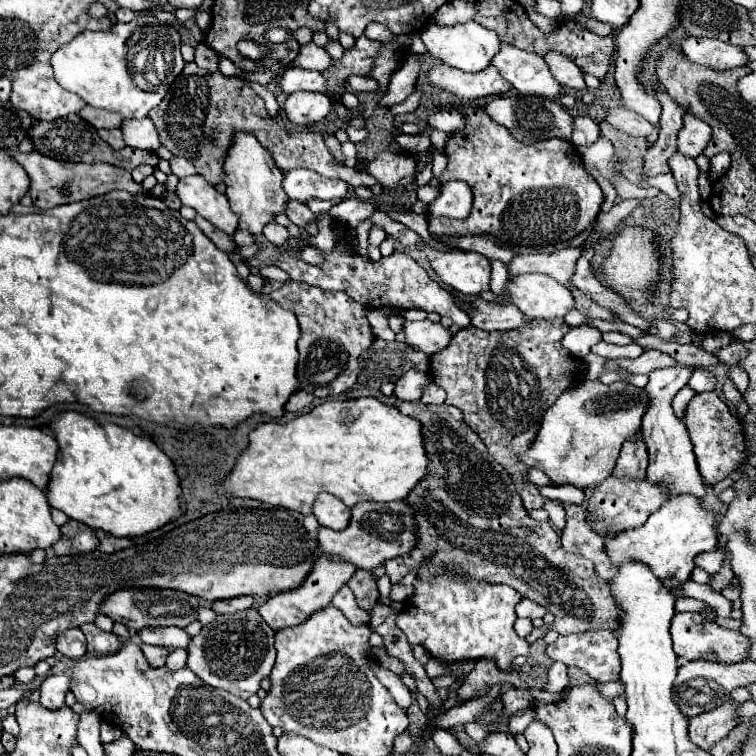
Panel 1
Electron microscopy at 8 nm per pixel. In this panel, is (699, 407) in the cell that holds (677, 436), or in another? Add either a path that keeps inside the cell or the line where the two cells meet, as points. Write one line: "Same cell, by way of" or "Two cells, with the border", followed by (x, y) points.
Two cells, with the border (682, 419), (692, 441), (698, 470), (704, 479), (705, 485)

